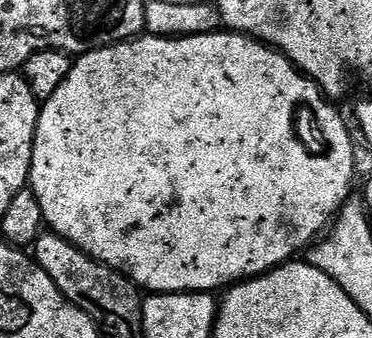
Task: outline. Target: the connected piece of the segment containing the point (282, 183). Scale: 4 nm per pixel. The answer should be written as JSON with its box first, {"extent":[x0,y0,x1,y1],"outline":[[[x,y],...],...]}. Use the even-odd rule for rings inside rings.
{"extent":[28,29,354,293],"outline":[[[219,29],[206,35],[188,35],[182,38],[146,33],[141,37],[115,41],[109,45],[100,45],[87,55],[77,56],[68,77],[64,77],[56,93],[52,93],[41,104],[38,124],[34,130],[34,147],[30,150],[28,187],[34,192],[43,224],[53,234],[64,237],[64,241],[76,245],[97,263],[126,276],[135,288],[142,290],[143,287],[143,292],[146,293],[214,293],[217,292],[217,287],[229,288],[301,256],[298,254],[302,250],[303,254],[333,224],[342,206],[351,198],[350,186],[354,183],[354,139],[350,136],[349,125],[333,106],[337,107],[281,52],[246,35]],[[294,111],[306,111],[306,115],[314,119],[314,127],[318,127],[318,131],[322,131],[322,139],[330,143],[330,147],[326,147],[326,155],[310,159],[310,155],[306,155],[306,147],[286,147],[286,131],[290,131],[290,119],[294,119]]]}

